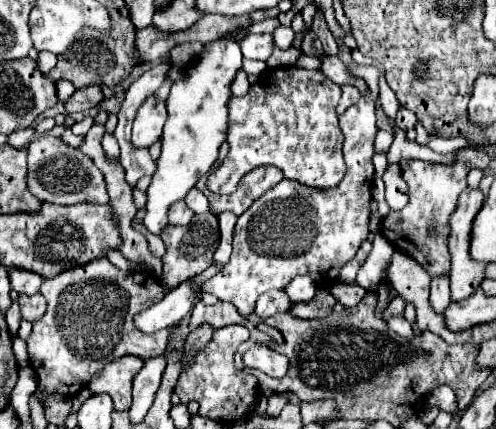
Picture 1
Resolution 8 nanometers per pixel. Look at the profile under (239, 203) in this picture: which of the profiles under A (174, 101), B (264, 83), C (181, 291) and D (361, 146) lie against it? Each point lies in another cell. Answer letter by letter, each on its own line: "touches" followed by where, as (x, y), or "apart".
A: touches (199, 177)
B: touches (241, 179)
C: apart
D: touches (260, 196)

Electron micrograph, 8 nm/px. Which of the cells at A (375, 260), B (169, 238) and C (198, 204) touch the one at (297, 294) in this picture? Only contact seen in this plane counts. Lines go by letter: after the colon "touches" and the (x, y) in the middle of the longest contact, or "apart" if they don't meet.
A: apart
B: apart
C: apart

